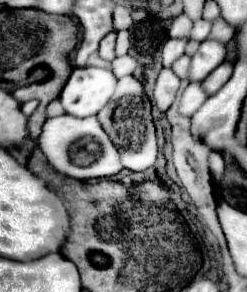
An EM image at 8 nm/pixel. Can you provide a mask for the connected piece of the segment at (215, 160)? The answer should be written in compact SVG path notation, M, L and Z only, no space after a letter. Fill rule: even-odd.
M210 152L210 172L214 178L222 178L224 174L224 160L220 152Z

